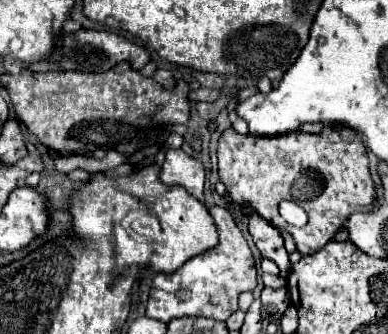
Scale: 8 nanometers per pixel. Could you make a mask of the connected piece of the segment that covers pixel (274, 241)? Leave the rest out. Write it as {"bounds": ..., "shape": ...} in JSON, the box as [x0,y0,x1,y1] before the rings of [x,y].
{"bounds":[249,213,291,277],"shape":[[[253,213],[249,217],[249,233],[251,233],[257,249],[261,251],[261,255],[275,261],[281,269],[281,277],[287,277],[291,273],[291,263],[289,263],[289,255],[285,251],[281,233],[269,221],[261,219],[261,215],[257,215],[257,213]]]}

